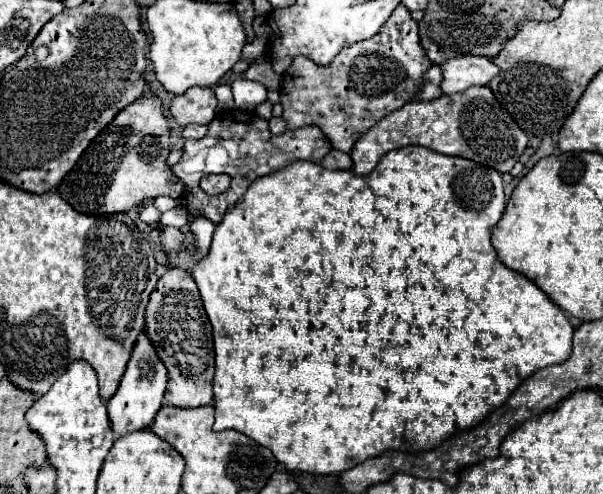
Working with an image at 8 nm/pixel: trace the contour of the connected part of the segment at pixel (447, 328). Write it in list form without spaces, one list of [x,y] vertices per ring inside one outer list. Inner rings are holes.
[[[408,145],[406,149],[394,149],[390,153],[386,153],[378,167],[368,175],[354,175],[354,171],[328,171],[316,163],[308,163],[308,161],[294,161],[288,167],[260,177],[256,179],[248,191],[244,193],[244,197],[226,211],[224,219],[218,223],[214,237],[212,237],[212,245],[210,251],[204,259],[200,259],[192,271],[194,281],[198,283],[198,291],[200,297],[204,301],[206,307],[206,315],[214,327],[214,351],[216,351],[216,373],[214,373],[214,409],[216,409],[216,423],[214,423],[214,431],[224,431],[224,429],[236,429],[248,437],[252,437],[256,443],[268,447],[274,457],[288,469],[288,471],[306,471],[306,473],[314,473],[314,475],[330,475],[330,473],[342,473],[348,471],[352,467],[356,467],[356,463],[362,463],[370,457],[378,457],[380,453],[388,451],[388,449],[396,449],[396,451],[424,451],[424,449],[432,449],[436,445],[440,445],[444,439],[448,439],[450,435],[464,431],[476,423],[480,423],[488,411],[500,407],[504,403],[504,399],[510,397],[510,393],[526,379],[530,377],[534,371],[544,369],[548,365],[554,363],[562,363],[570,357],[572,351],[572,325],[568,321],[568,317],[564,315],[564,311],[560,311],[560,307],[556,307],[546,295],[544,291],[540,291],[530,279],[526,279],[524,275],[510,271],[508,267],[504,267],[498,261],[498,255],[490,243],[490,235],[492,229],[496,227],[496,223],[500,221],[502,213],[506,207],[506,199],[504,199],[504,181],[502,175],[496,169],[480,169],[476,167],[472,161],[462,159],[462,157],[448,157],[424,147],[414,147]]]

